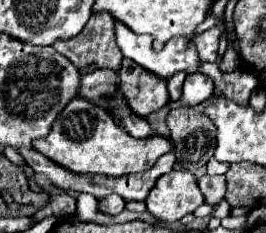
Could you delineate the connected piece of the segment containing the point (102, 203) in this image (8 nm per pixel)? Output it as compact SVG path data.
M109 194L107 198L98 200L99 210L107 214L119 214L125 208L125 200L119 198L117 194Z

